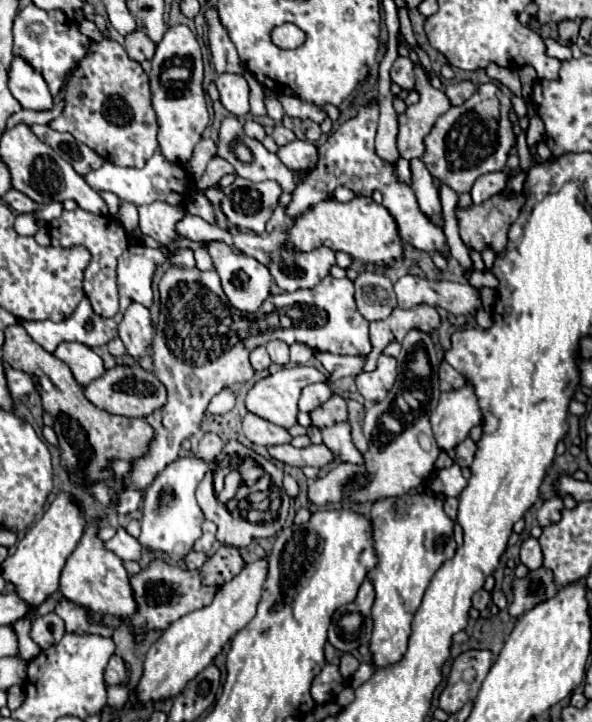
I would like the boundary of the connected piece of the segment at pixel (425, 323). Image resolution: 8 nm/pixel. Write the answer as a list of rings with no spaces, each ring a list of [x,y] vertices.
[[[422,303],[422,305],[416,305],[412,309],[396,307],[390,313],[390,317],[370,323],[372,353],[366,357],[366,365],[362,371],[366,371],[366,373],[372,371],[376,359],[382,355],[382,351],[388,347],[388,343],[392,343],[392,341],[400,343],[410,329],[432,333],[438,327],[440,327],[440,317],[432,305]]]

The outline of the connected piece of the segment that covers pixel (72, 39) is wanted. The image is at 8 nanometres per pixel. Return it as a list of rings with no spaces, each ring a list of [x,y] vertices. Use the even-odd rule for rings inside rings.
[[[36,5],[24,7],[14,21],[14,55],[22,57],[32,65],[34,71],[38,71],[52,93],[52,97],[58,97],[60,87],[64,83],[64,75],[72,69],[76,61],[80,61],[90,47],[90,39],[84,37],[78,31],[78,23],[68,19],[62,11],[44,11]]]

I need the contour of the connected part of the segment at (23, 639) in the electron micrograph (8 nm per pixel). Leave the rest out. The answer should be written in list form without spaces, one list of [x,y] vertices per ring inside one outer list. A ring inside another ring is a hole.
[[[28,619],[18,621],[18,623],[14,625],[14,629],[16,629],[18,641],[20,641],[20,657],[26,659],[26,661],[30,661],[30,659],[34,659],[34,657],[40,653],[40,647],[28,637],[28,631],[24,631],[24,625],[28,625],[26,621],[28,621]]]

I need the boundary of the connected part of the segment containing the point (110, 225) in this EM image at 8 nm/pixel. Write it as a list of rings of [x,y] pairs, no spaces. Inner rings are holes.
[[[80,207],[74,211],[62,211],[62,215],[48,223],[48,233],[54,247],[86,247],[90,251],[90,263],[84,271],[84,291],[90,299],[96,315],[110,319],[118,313],[118,287],[116,287],[116,261],[128,247],[128,233],[114,217],[100,217]]]

